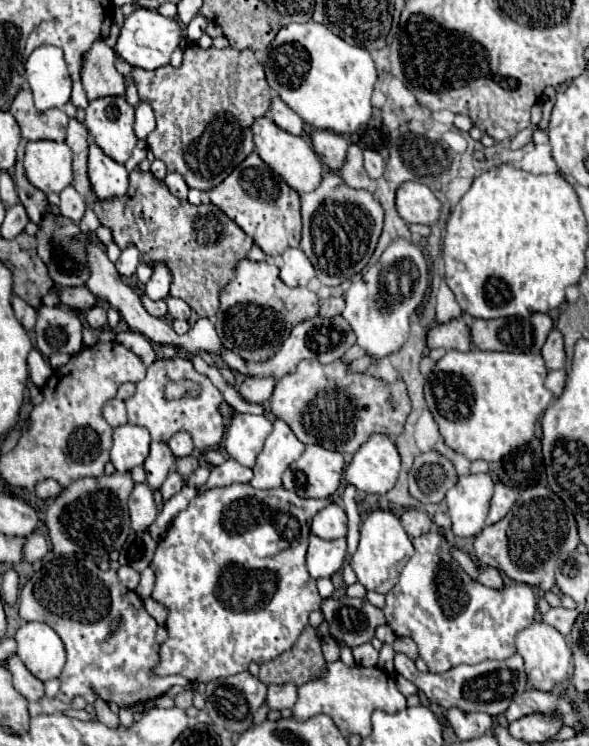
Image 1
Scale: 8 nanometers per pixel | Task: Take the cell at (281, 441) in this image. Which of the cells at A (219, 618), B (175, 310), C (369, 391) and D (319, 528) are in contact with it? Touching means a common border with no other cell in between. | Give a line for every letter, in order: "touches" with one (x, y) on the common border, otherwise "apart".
A: touches (264, 489)
B: apart
C: touches (289, 428)
D: apart

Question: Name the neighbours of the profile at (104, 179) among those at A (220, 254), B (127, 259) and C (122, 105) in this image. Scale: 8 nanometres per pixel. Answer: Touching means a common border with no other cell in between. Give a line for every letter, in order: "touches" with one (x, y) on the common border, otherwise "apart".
A: touches (118, 196)
B: apart
C: touches (105, 152)

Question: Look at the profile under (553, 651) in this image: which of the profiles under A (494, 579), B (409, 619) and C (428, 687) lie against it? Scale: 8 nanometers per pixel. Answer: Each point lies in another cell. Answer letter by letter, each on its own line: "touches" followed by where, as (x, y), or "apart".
A: apart
B: touches (518, 632)
C: touches (524, 667)

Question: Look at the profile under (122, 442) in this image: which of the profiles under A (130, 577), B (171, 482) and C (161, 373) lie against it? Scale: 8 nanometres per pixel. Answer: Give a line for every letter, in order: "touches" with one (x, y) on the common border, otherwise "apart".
A: apart
B: apart
C: touches (141, 426)

